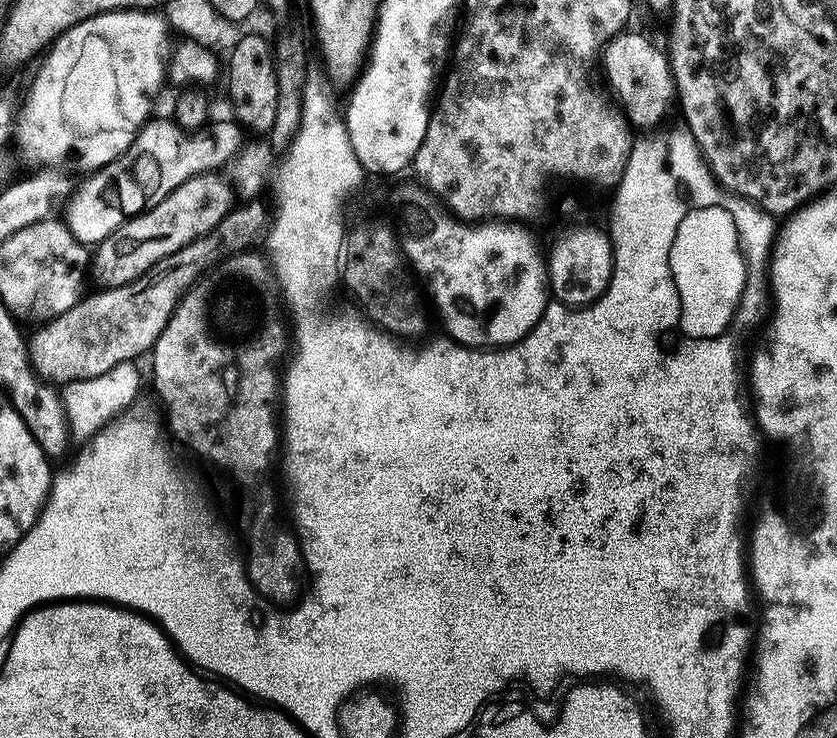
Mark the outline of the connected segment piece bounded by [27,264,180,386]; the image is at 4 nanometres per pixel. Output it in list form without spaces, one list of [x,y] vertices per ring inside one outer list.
[[[172,264],[148,284],[143,276],[140,276],[134,282],[126,286],[117,288],[108,288],[105,290],[96,290],[93,296],[85,295],[76,301],[76,305],[70,310],[66,310],[62,315],[54,319],[41,323],[40,328],[33,336],[27,337],[28,361],[41,381],[47,382],[52,386],[63,386],[74,382],[75,380],[85,380],[86,378],[98,378],[98,374],[106,374],[106,370],[114,370],[114,366],[139,361],[139,356],[151,353],[156,341],[152,336],[158,339],[162,334],[160,324],[168,325],[164,316],[171,319],[172,315],[168,313],[168,308],[175,312],[176,308],[172,305],[172,300],[180,301],[176,298],[176,288],[180,288],[180,280],[176,280],[176,272],[172,272]]]

